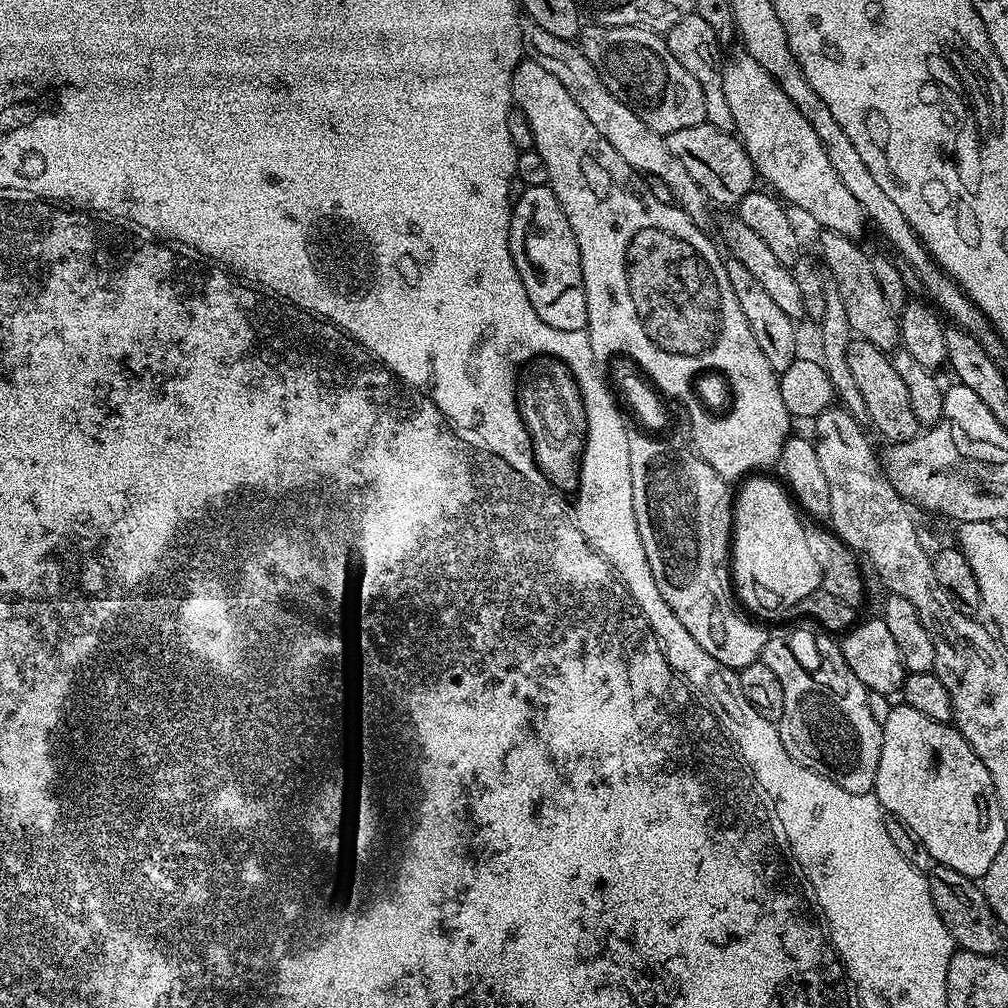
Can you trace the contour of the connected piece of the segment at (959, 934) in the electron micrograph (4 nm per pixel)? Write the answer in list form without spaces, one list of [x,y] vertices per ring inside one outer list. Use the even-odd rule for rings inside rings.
[[[933,863],[927,869],[930,898],[934,898],[934,910],[950,930],[952,939],[965,952],[977,952],[983,956],[996,956],[1000,948],[1001,925],[986,902],[983,887],[973,877],[958,874],[946,866]]]

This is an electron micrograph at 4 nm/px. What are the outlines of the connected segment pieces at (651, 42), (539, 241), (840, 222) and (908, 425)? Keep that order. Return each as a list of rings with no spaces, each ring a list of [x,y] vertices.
[[[588,22],[580,29],[578,46],[586,58],[590,58],[610,94],[630,106],[650,130],[667,134],[705,123],[706,102],[702,86],[698,86],[690,70],[670,54],[668,41],[661,33],[648,28]]]
[[[548,184],[528,187],[521,200],[512,205],[508,249],[522,278],[522,286],[526,286],[526,298],[530,298],[534,314],[538,314],[546,326],[554,326],[554,330],[585,331],[588,311],[580,247],[558,198]]]
[[[739,55],[732,56],[729,60],[727,57],[723,61],[722,90],[726,90],[726,103],[730,105],[730,114],[734,114],[735,135],[744,145],[750,162],[756,168],[757,177],[763,183],[765,180],[769,184],[767,187],[781,201],[787,202],[793,209],[794,207],[801,208],[814,223],[821,224],[819,226],[821,229],[837,232],[843,236],[860,238],[864,232],[864,224],[866,225],[862,206],[858,198],[854,198],[854,194],[850,194],[850,190],[842,186],[842,178],[834,174],[834,166],[830,166],[830,158],[826,158],[826,150],[818,134],[814,132],[814,126],[810,126],[810,122],[802,118],[802,110],[798,110],[798,106],[790,102],[790,98],[786,96],[786,90],[782,90],[782,86],[769,72],[762,70],[762,66],[758,66],[758,62],[754,62],[752,56]]]
[[[854,338],[850,342],[850,350],[846,350],[846,362],[850,366],[850,375],[862,394],[871,427],[876,427],[885,436],[885,441],[894,444],[914,439],[922,426],[918,418],[914,418],[914,410],[910,406],[910,390],[906,390],[898,370],[894,370],[889,353],[874,346],[874,342]]]

